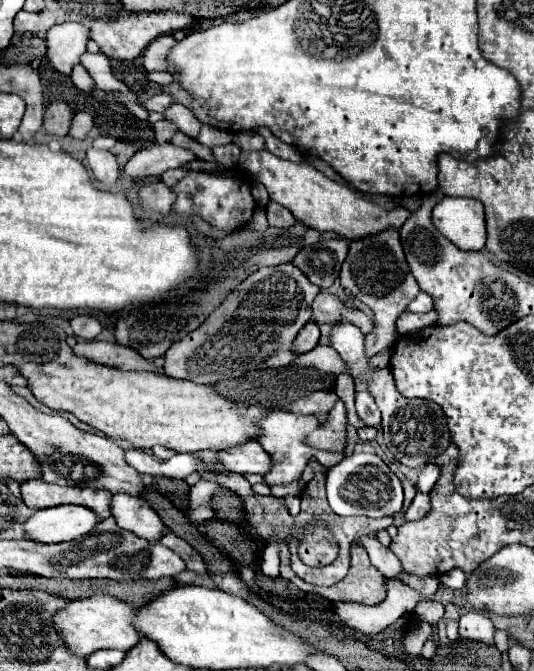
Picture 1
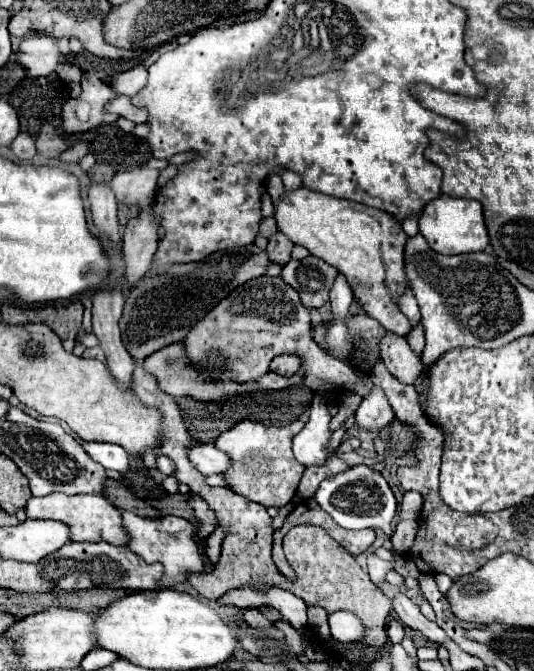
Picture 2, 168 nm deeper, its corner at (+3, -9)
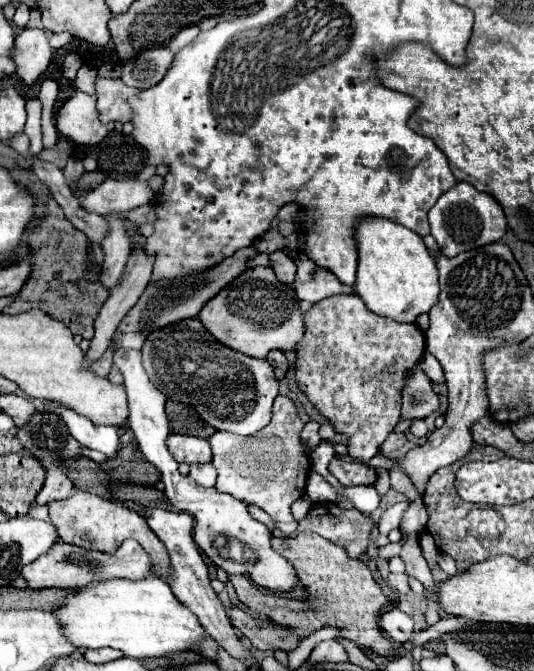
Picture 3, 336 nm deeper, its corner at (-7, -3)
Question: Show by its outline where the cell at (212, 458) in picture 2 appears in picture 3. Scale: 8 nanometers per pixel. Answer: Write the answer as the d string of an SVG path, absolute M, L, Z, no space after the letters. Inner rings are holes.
M171 434L171 436L167 436L167 448L171 448L171 456L177 462L205 464L205 462L211 462L211 458L213 458L209 440L195 438L195 436Z

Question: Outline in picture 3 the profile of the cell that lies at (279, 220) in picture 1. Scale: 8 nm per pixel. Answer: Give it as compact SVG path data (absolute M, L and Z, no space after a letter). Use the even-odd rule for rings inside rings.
M281 250L269 254L269 266L273 268L275 276L281 280L281 284L291 286L295 280L295 262Z

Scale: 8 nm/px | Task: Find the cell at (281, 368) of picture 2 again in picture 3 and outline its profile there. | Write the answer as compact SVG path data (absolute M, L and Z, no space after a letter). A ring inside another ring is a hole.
M279 350L269 352L269 354L267 354L267 362L273 366L273 370L275 370L275 378L277 378L277 380L281 380L281 378L285 376L285 372L289 370L289 362L287 362L285 354L279 352Z

